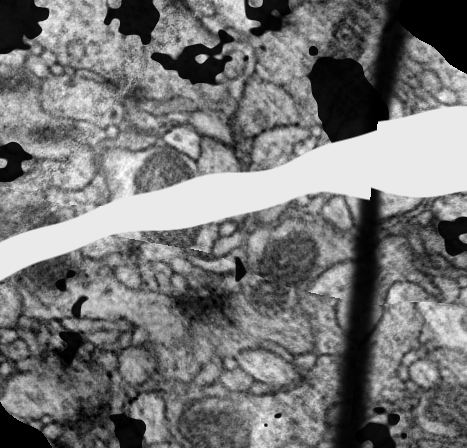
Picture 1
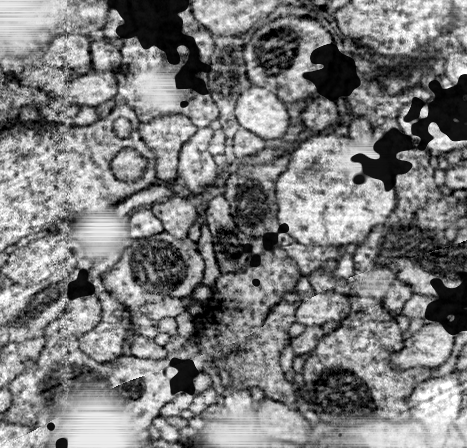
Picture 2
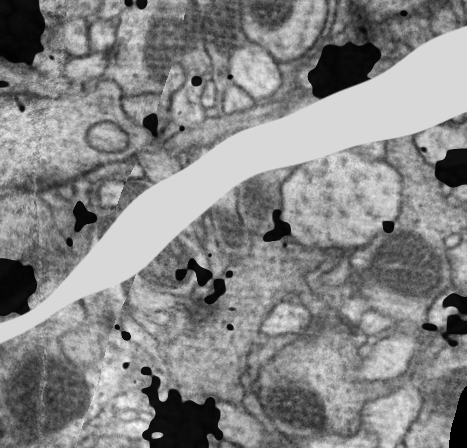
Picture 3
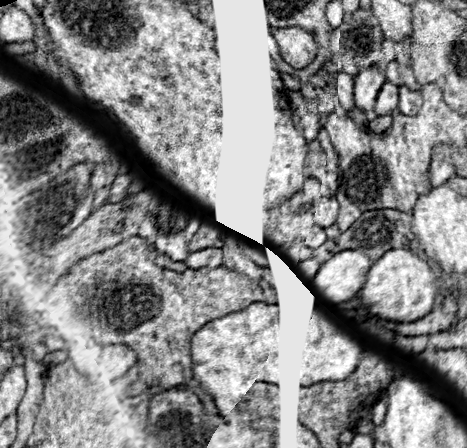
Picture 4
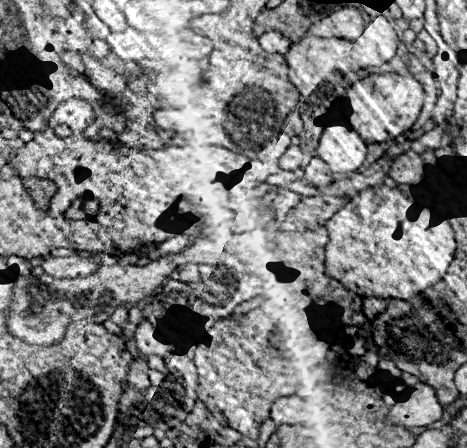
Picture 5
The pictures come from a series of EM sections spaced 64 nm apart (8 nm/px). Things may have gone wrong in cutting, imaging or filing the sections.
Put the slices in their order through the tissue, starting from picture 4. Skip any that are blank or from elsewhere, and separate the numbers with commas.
4, 5, 3, 2, 1

